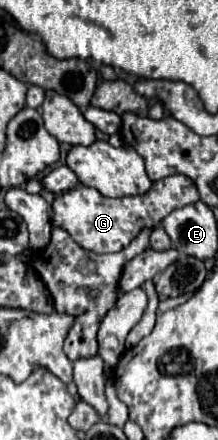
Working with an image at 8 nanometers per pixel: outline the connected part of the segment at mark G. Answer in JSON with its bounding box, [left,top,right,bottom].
[53,175,199,253]

